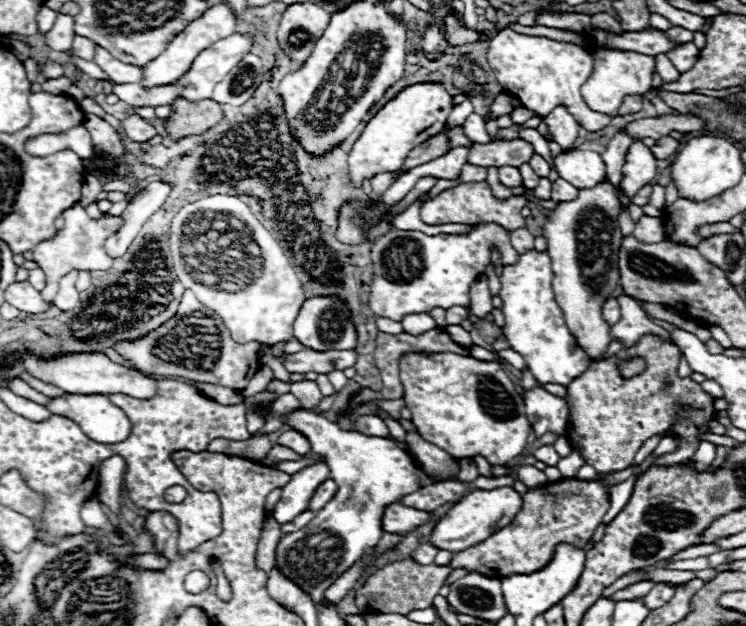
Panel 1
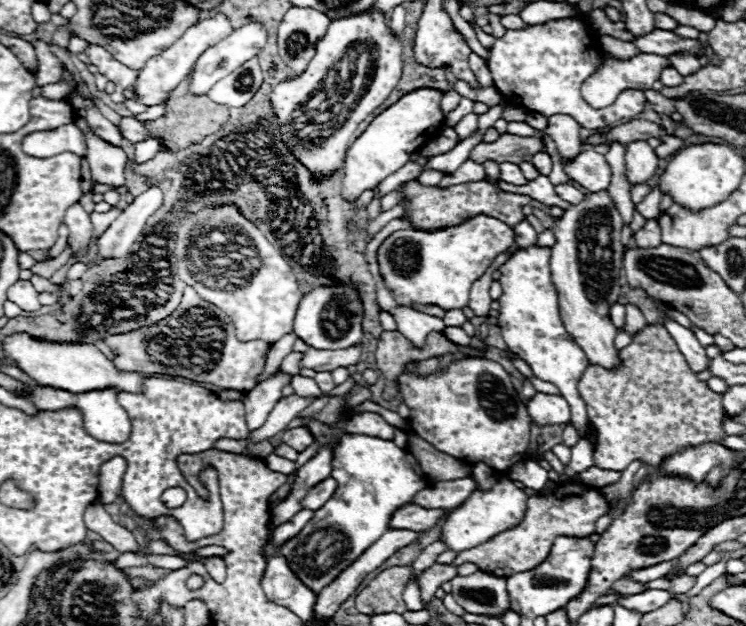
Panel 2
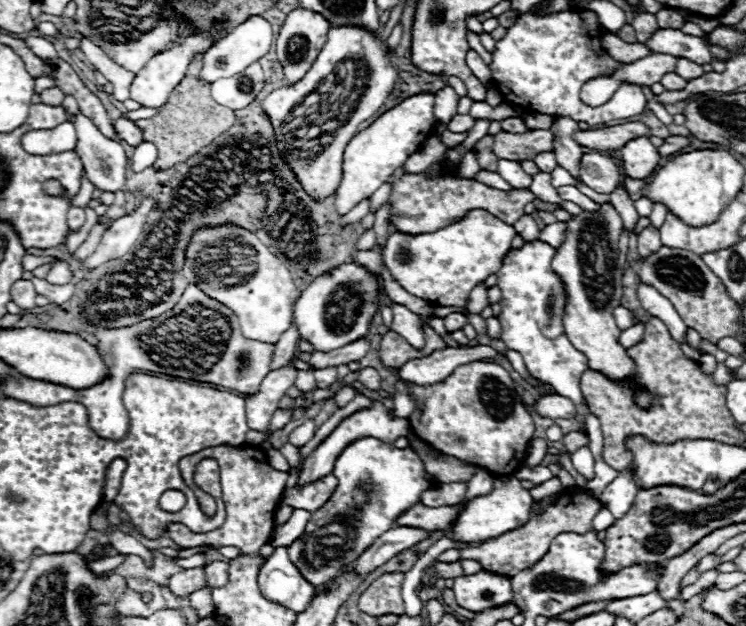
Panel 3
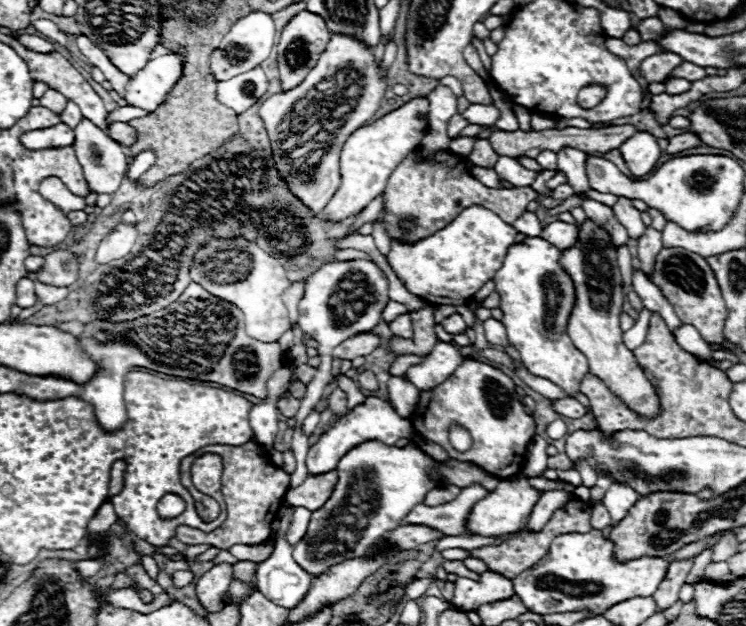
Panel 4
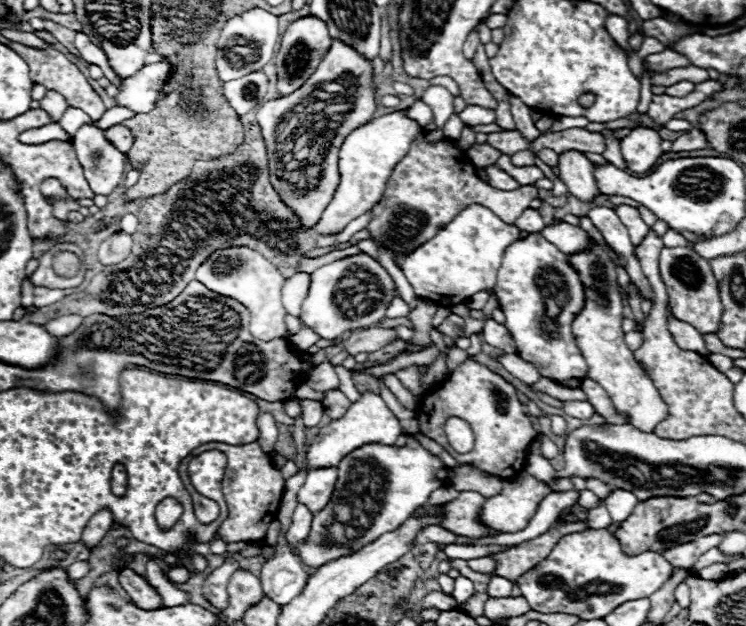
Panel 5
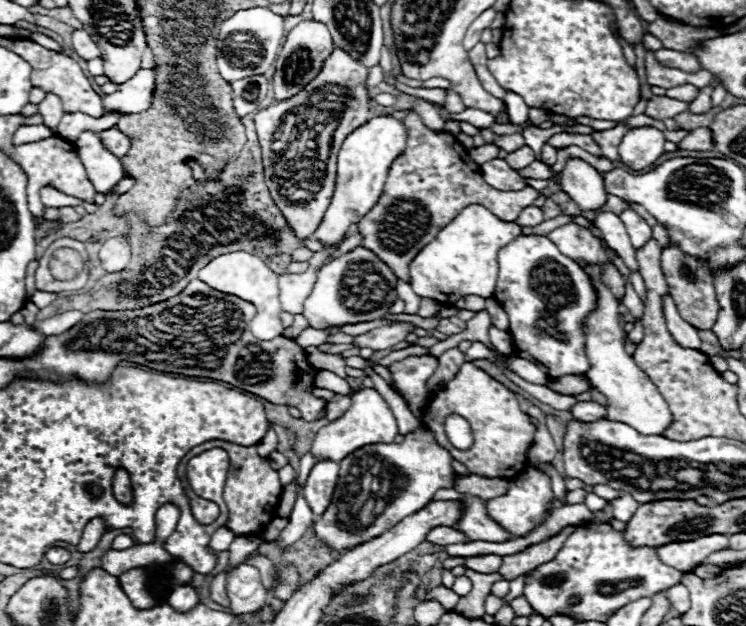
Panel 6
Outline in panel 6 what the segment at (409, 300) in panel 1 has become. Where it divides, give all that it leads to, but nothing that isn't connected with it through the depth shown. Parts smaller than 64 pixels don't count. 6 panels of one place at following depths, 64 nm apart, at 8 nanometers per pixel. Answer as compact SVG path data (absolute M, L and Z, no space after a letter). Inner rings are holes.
M480 204L466 206L438 236L410 262L410 284L420 298L454 304L464 296L490 298L498 276L498 250L522 234L516 222L504 222Z

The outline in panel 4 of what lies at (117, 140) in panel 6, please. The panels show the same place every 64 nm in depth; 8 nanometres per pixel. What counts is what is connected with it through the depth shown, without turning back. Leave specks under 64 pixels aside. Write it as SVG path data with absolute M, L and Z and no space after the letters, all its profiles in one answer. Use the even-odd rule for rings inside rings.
M112 122L110 136L118 140L122 146L132 146L136 142L136 130L128 122Z

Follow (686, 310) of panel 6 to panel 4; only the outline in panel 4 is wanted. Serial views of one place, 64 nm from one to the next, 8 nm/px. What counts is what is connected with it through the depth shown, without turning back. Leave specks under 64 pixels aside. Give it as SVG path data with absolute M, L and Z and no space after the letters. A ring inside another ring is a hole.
M662 248L662 252L656 256L654 272L648 276L648 280L652 280L652 284L656 284L660 292L670 300L682 324L694 326L700 336L710 344L720 344L724 340L728 308L714 278L714 272L702 256L682 248Z

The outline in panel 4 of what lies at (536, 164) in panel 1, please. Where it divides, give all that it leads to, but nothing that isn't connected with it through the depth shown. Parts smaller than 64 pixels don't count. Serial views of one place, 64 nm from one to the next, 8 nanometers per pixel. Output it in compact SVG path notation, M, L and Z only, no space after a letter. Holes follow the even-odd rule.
M540 152L536 160L542 170L556 170L556 152Z

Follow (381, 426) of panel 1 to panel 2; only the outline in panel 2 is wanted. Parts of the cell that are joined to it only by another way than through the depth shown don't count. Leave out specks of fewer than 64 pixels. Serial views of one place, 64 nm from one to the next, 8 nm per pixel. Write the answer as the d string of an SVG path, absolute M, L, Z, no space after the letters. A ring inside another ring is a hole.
M362 412L354 414L350 420L346 420L342 432L348 434L368 434L368 436L378 436L382 440L392 440L396 427L384 422L382 416L374 412Z

